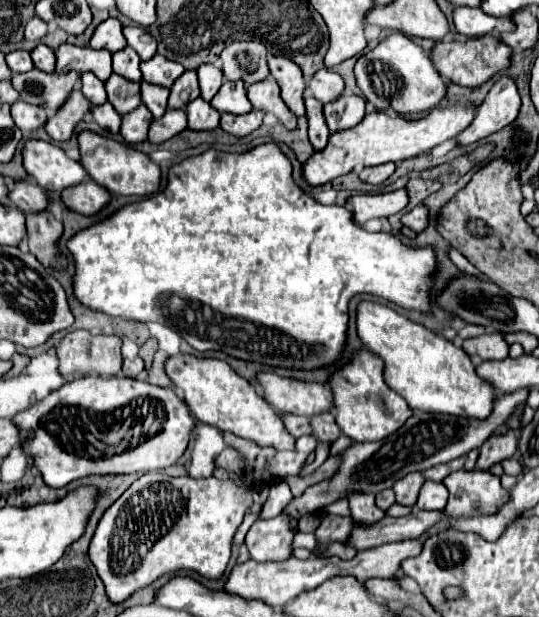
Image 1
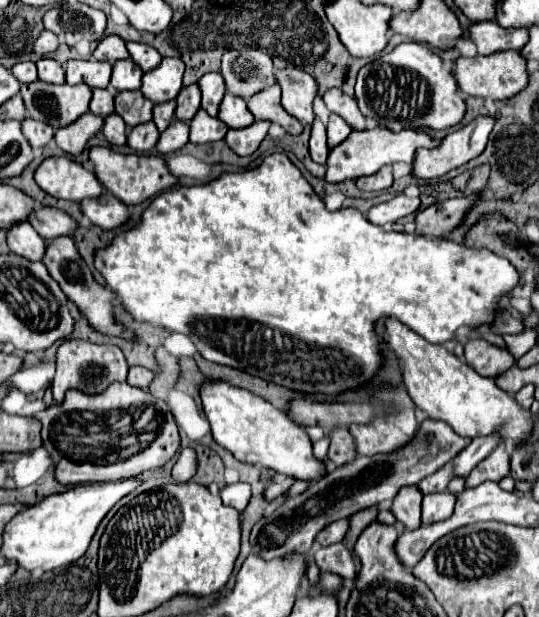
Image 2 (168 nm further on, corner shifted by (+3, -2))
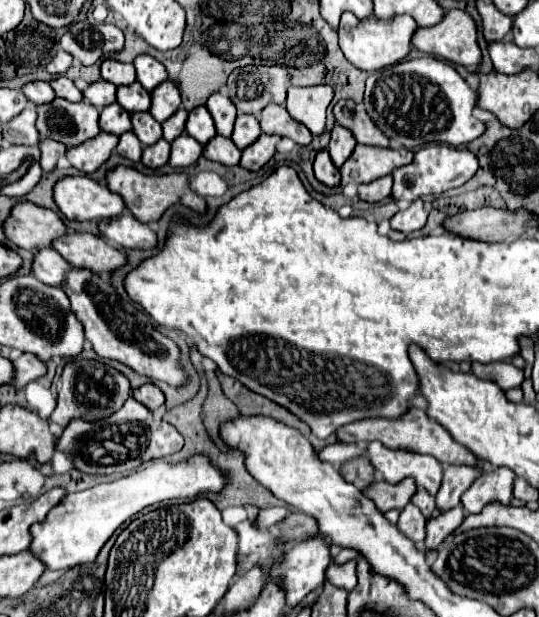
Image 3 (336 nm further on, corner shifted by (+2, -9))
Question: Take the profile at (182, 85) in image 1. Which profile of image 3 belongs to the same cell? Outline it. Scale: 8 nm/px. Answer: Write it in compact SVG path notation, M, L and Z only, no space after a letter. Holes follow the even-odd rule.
M197 107L189 113L189 119L187 119L187 133L197 139L201 145L209 143L217 131L215 131L215 123L211 119L211 113L207 111L207 107Z

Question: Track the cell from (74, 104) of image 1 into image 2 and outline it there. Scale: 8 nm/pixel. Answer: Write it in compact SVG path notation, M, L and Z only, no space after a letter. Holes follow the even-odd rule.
M86 112L78 120L74 120L74 124L68 124L66 128L58 128L54 134L54 140L56 140L58 148L76 156L84 150L86 142L96 132L100 132L102 124L104 124L102 116L94 116L92 112Z

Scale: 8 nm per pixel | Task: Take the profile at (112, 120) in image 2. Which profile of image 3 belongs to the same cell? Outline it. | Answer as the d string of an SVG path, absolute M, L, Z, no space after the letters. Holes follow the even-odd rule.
M123 133L119 137L119 145L117 145L117 153L129 161L141 161L141 153L143 153L143 143L139 149L139 139L135 139L135 133Z

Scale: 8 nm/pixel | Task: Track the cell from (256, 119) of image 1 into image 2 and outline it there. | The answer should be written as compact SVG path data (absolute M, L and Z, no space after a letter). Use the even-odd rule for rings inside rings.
M254 120L254 124L250 128L240 128L240 130L234 130L230 128L226 132L226 144L240 156L250 156L258 144L264 140L266 132L270 128L270 122L262 122L262 120Z

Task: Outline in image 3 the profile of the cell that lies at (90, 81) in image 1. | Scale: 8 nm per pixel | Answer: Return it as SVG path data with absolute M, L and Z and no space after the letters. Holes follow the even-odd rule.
M119 103L103 107L99 123L105 133L123 135L123 133L131 131L131 115L127 111L123 111L123 107L119 107Z

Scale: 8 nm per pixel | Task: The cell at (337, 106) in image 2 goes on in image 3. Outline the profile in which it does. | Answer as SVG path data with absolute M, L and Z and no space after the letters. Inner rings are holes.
M341 99L335 105L333 113L337 123L347 127L355 135L357 143L373 147L389 147L389 139L379 131L379 127L375 127L363 105L357 105L351 99Z

